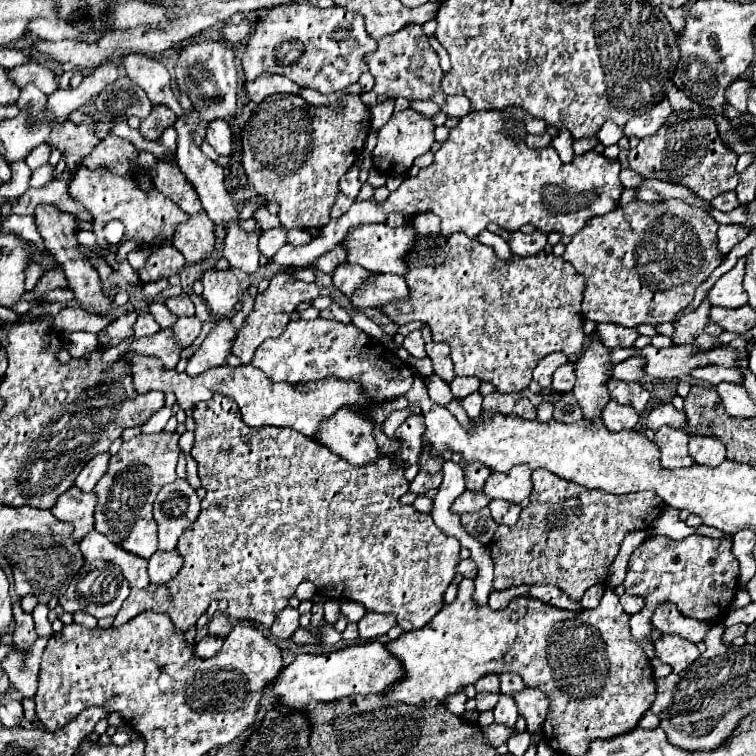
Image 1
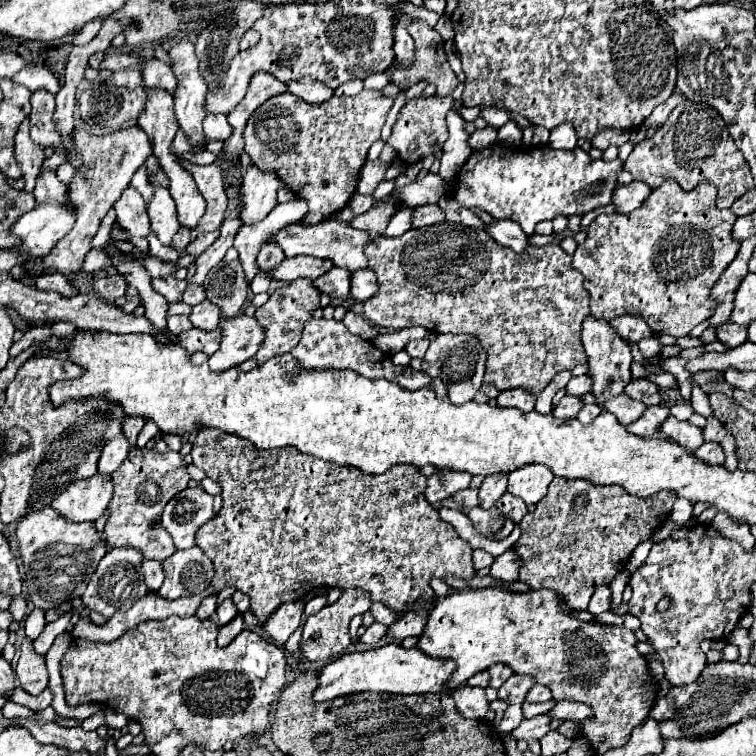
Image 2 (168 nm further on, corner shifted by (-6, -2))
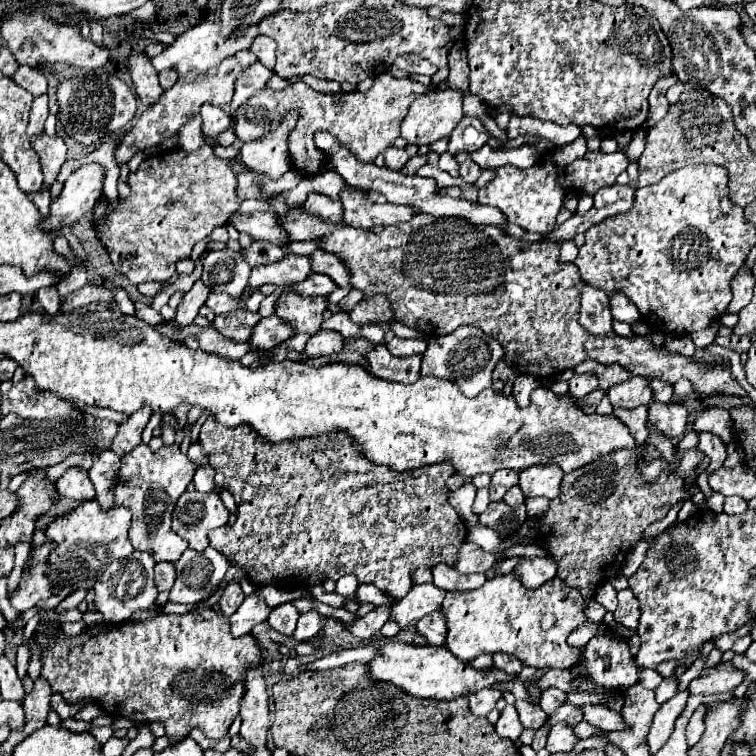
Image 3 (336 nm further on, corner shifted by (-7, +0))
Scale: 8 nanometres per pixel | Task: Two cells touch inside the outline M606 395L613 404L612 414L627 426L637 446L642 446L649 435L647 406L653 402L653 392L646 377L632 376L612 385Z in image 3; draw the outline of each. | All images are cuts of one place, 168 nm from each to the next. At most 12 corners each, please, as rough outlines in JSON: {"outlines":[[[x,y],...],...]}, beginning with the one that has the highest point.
{"outlines":[[[646,377],[612,385],[613,408],[649,406],[653,392]],[[647,406],[613,408],[637,446],[649,435]]]}

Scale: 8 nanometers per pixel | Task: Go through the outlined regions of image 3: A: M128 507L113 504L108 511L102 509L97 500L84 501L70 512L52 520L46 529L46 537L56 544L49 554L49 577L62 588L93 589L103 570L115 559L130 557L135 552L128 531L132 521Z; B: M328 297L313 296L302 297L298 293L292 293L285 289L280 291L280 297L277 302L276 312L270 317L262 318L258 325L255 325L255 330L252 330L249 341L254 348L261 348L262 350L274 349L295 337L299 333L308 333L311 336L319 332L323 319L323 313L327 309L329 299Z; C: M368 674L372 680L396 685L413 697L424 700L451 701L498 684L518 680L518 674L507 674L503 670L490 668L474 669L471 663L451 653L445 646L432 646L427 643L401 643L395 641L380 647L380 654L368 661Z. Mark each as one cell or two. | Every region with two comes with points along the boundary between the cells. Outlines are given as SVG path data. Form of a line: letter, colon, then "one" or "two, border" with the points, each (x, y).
A: one
B: two, border (273, 314), (285, 320), (296, 333)
C: one

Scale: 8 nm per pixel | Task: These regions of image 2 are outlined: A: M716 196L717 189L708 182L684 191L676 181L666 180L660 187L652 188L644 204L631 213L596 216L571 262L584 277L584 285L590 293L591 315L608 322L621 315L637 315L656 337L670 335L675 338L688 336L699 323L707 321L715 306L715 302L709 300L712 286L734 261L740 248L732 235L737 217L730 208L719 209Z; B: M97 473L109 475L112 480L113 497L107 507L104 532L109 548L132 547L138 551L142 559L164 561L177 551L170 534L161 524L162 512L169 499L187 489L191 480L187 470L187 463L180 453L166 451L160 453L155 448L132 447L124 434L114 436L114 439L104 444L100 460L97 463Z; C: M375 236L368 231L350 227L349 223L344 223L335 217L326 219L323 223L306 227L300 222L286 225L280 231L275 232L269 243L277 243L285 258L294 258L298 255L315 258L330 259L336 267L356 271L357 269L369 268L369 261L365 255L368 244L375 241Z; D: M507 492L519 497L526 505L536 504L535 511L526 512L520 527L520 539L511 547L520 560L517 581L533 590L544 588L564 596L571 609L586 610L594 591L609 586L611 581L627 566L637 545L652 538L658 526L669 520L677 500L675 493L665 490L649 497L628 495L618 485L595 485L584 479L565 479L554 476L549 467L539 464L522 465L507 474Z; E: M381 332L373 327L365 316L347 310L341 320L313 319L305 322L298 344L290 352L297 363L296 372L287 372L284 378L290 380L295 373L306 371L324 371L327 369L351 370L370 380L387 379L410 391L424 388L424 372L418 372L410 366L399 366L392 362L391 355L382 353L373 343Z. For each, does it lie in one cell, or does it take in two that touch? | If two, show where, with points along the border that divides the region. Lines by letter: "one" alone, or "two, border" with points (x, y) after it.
A: one
B: two, border (131, 448), (121, 462), (110, 475)
C: one
D: two, border (555, 476), (549, 482), (544, 496), (537, 504)
E: two, border (341, 319), (343, 325), (350, 332), (372, 341)

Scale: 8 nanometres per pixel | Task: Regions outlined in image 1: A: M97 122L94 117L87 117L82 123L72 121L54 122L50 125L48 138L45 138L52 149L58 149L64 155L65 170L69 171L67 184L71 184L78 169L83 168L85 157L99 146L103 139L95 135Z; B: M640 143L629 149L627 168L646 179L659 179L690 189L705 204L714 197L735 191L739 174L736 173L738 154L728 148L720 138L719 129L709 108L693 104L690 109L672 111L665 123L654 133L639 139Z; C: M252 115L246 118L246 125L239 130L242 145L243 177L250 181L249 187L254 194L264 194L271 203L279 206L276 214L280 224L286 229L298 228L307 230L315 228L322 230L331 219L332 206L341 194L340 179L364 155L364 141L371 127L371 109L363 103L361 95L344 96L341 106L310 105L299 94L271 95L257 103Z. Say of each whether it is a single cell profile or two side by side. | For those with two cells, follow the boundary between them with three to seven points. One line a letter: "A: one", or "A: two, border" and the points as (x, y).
A: one
B: one
C: one

